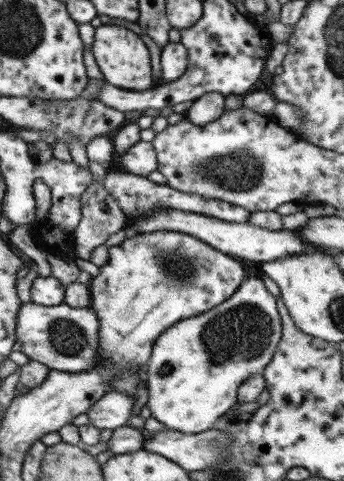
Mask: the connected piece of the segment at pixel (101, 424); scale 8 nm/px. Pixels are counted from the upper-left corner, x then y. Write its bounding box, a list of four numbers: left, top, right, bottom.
[86,392,140,429]

